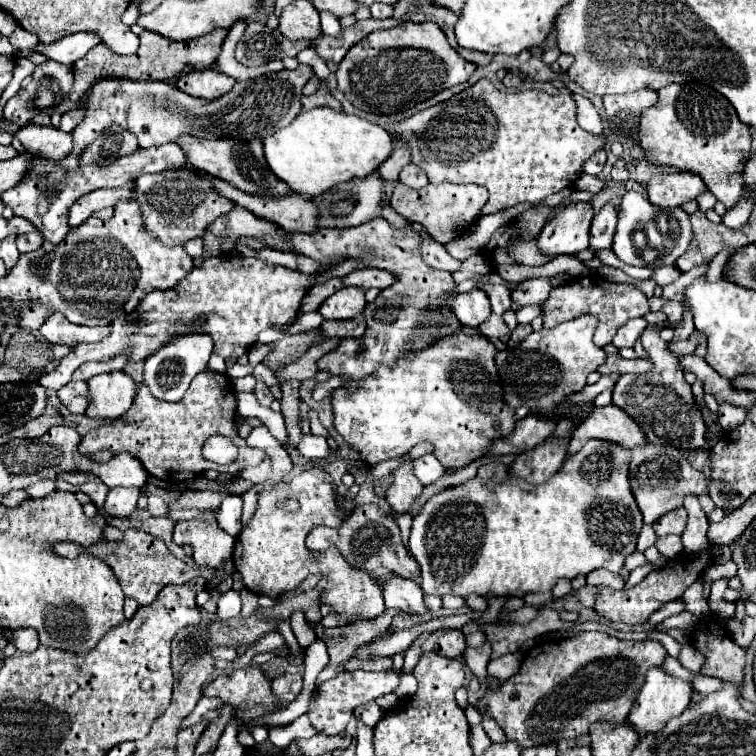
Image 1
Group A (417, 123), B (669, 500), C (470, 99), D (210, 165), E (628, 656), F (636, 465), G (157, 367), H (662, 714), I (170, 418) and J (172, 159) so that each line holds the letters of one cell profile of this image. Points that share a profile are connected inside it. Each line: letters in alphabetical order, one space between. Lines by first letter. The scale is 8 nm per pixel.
A C
B F
D
E
G
H
I
J

